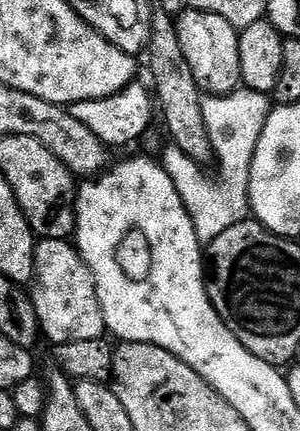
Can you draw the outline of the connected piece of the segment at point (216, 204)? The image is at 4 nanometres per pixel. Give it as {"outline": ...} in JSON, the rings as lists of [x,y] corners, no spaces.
{"outline":[[[240,87],[233,93],[204,96],[205,127],[209,131],[214,156],[217,161],[219,157],[219,165],[223,168],[223,182],[220,185],[214,185],[211,181],[178,182],[179,194],[187,205],[189,219],[193,219],[193,227],[200,242],[209,243],[217,239],[221,231],[229,231],[229,227],[248,220],[247,188],[251,182],[251,164],[255,148],[261,139],[261,131],[269,119],[272,108],[273,101],[268,94],[246,87]]]}

